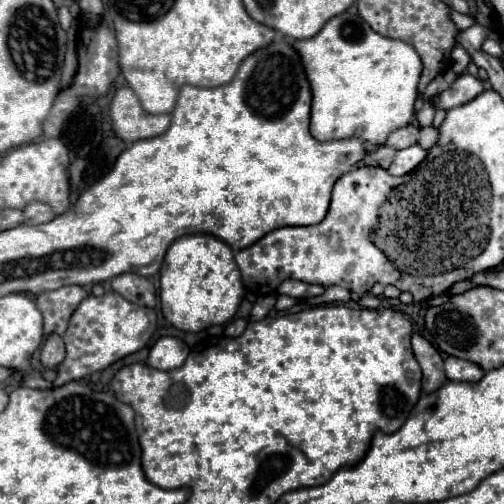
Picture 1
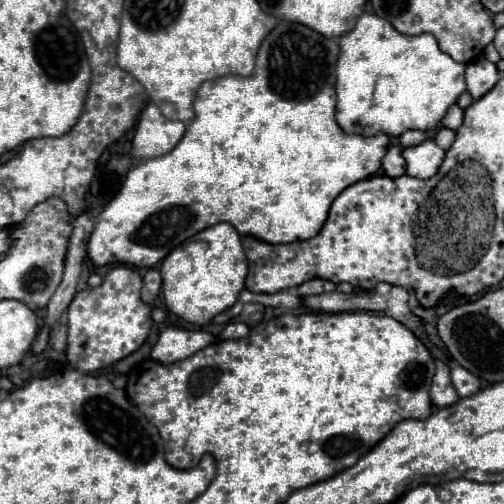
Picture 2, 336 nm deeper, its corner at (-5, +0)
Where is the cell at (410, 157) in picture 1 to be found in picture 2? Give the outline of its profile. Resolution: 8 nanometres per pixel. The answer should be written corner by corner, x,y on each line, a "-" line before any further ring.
427,139
421,145
403,149
403,157
407,163
407,175
417,177
417,179
429,179
437,173
445,157
445,151
437,147
433,139

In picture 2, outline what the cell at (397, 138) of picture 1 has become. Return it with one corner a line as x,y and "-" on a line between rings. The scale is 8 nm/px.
405,131
399,137
399,145
401,147
413,147
413,145
419,145
421,141
425,141
425,139
427,139
425,131

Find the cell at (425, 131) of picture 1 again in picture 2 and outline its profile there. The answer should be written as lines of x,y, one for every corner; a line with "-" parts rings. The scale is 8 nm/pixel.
439,127
433,141
437,141
437,145
441,145
441,149
449,149
451,143
455,141
455,131
451,131
447,127

